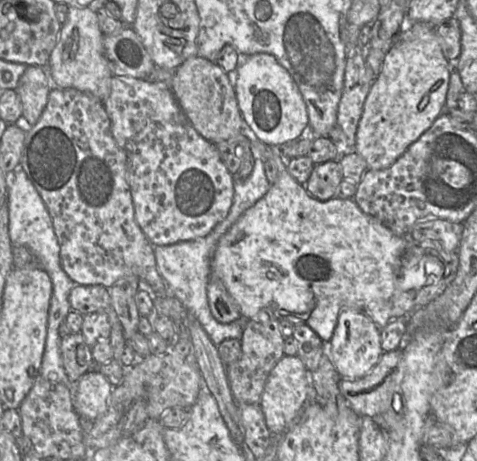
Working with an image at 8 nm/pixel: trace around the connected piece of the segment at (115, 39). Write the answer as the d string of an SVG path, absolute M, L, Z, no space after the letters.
M131 25L124 26L112 35L104 35L103 46L113 76L146 79L156 67Z

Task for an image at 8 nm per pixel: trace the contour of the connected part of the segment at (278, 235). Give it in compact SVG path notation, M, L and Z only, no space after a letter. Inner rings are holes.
M275 154L275 159L278 163L278 176L277 176L277 180L275 183L273 183L268 192L261 198L259 199L253 206L251 206L250 208L248 208L242 215L241 217L232 225L232 227L219 239L212 259L211 259L211 273L217 277L225 286L226 290L228 291L229 295L234 299L234 301L237 303L238 307L239 307L239 311L241 316L245 317L245 318L252 318L253 316L257 315L259 313L260 310L265 310L269 312L269 316L270 317L275 317L278 320L286 320L291 322L294 325L298 325L298 324L305 324L307 326L309 326L312 330L314 330L316 332L316 334L320 337L320 339L324 342L324 343L328 343L329 340L331 339L334 329L336 327L337 321L338 321L338 317L339 314L346 310L346 309L353 309L356 310L360 313L363 313L364 315L368 316L375 324L376 326L382 330L384 329L387 324L389 322L391 322L393 319L396 318L404 318L404 317L408 317L415 309L417 308L421 308L423 306L428 305L430 302L432 302L433 300L435 300L437 297L439 297L449 286L448 284L445 283L445 281L441 278L439 280L438 277L436 277L435 275L432 274L428 274L427 273L427 269L426 269L426 264L429 261L429 258L434 258L436 257L443 265L444 269L446 266L449 265L450 260L458 260L458 265L459 265L459 255L456 252L447 252L441 245L440 242L435 241L435 240L426 240L427 242L423 242L423 243L417 243L417 242L422 242L422 241L415 241L413 239L410 238L410 236L399 236L394 234L387 226L385 226L383 223L381 223L379 220L377 220L376 218L364 213L360 207L357 205L357 203L355 202L354 199L339 199L339 198L331 198L327 201L320 201L316 198L314 198L313 196L311 196L306 188L305 185L298 183L288 172L287 170L287 162L286 160L281 157L280 155Z

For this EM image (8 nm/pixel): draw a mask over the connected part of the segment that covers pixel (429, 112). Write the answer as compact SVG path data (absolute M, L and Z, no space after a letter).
M407 22L385 55L358 123L356 152L364 158L369 170L390 167L444 112L451 69L434 25Z

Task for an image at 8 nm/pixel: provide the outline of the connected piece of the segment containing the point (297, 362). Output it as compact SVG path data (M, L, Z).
M284 355L271 370L259 406L264 414L266 425L274 436L283 435L306 404L315 400L314 391L311 389L310 374L297 355Z

